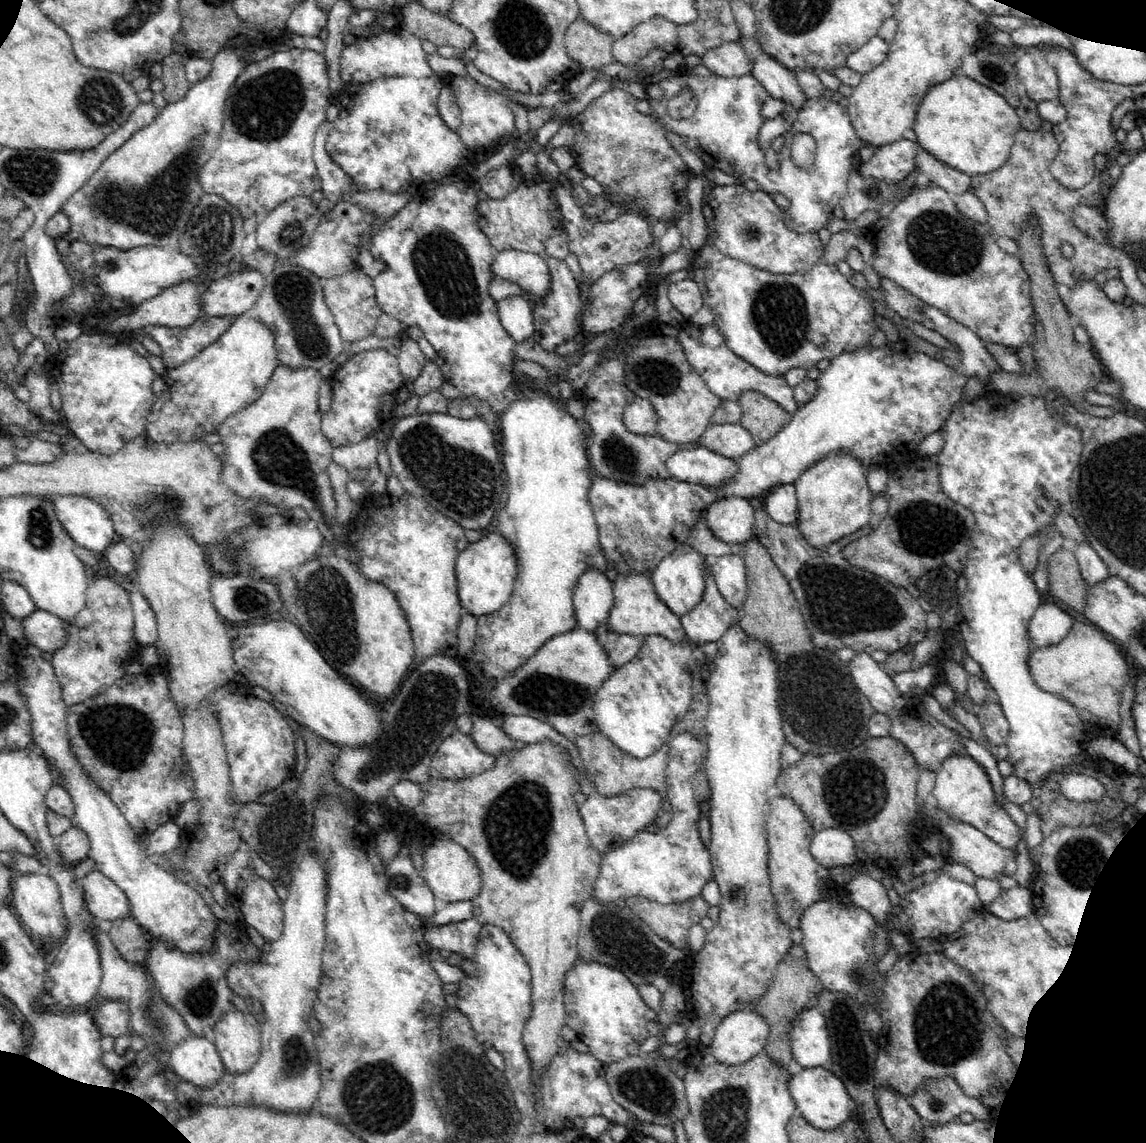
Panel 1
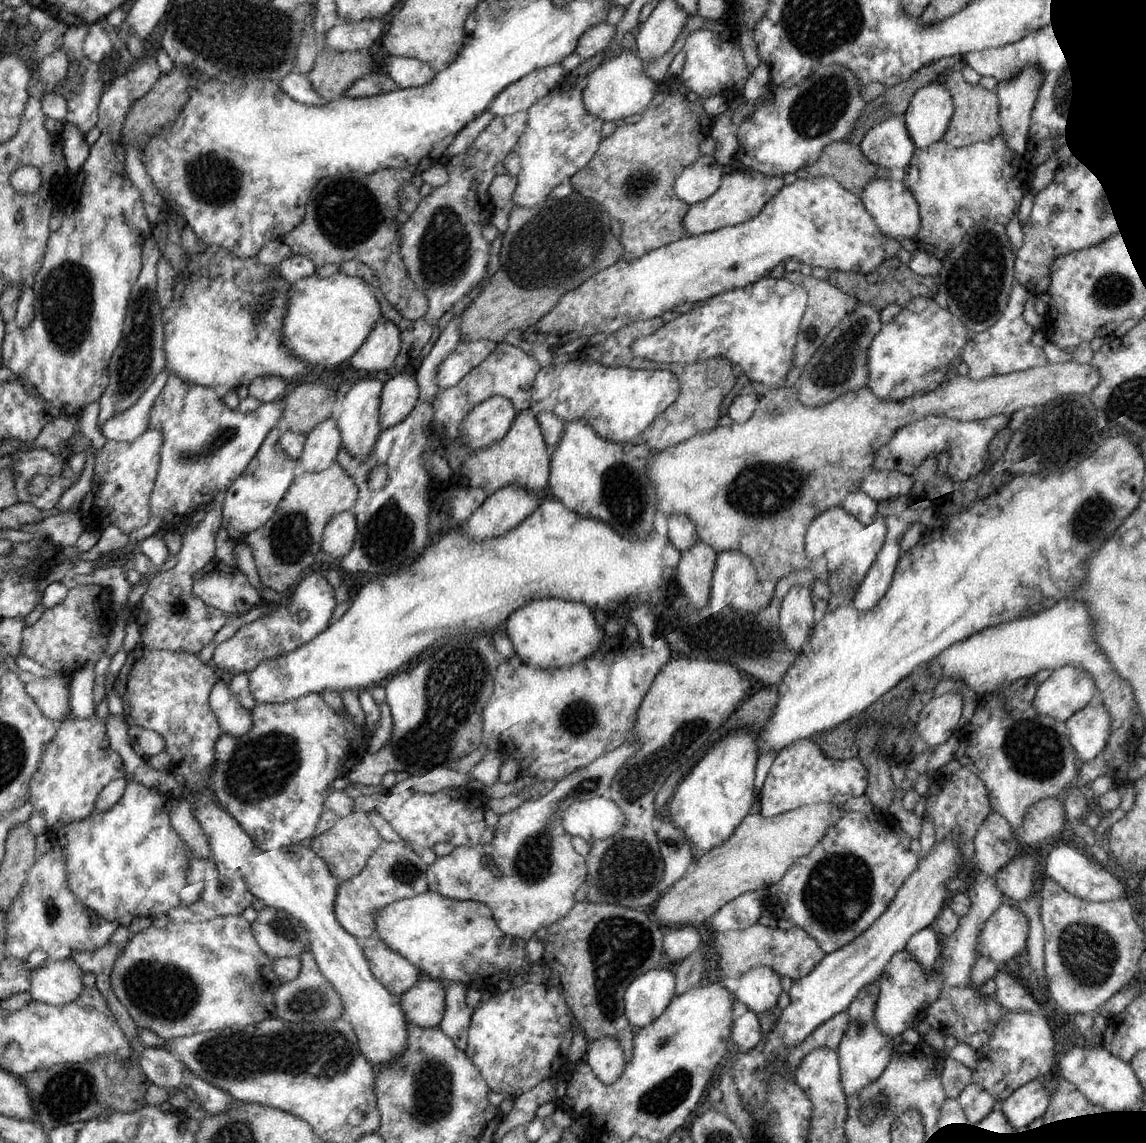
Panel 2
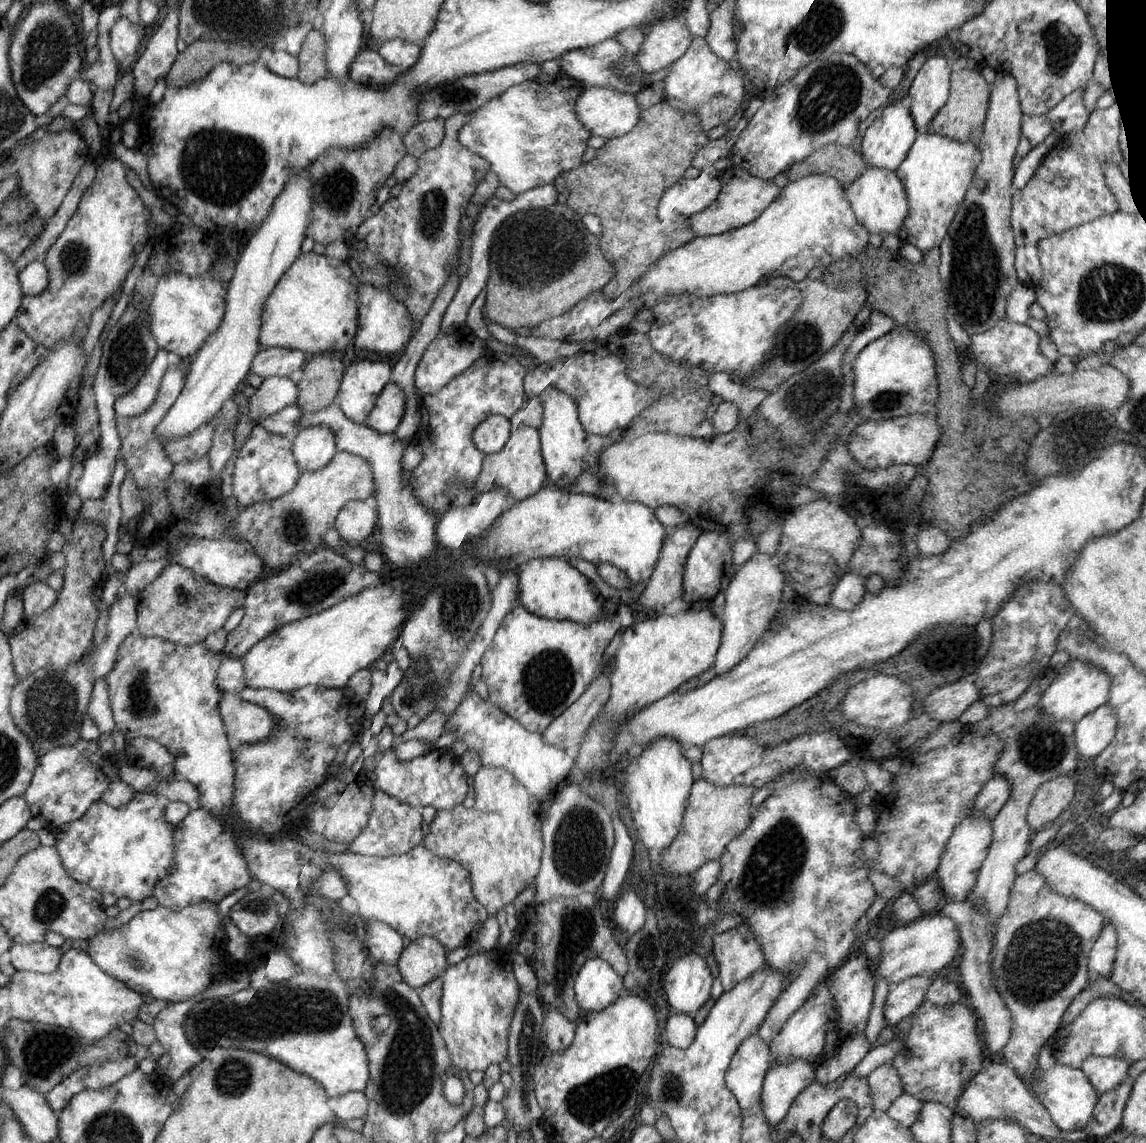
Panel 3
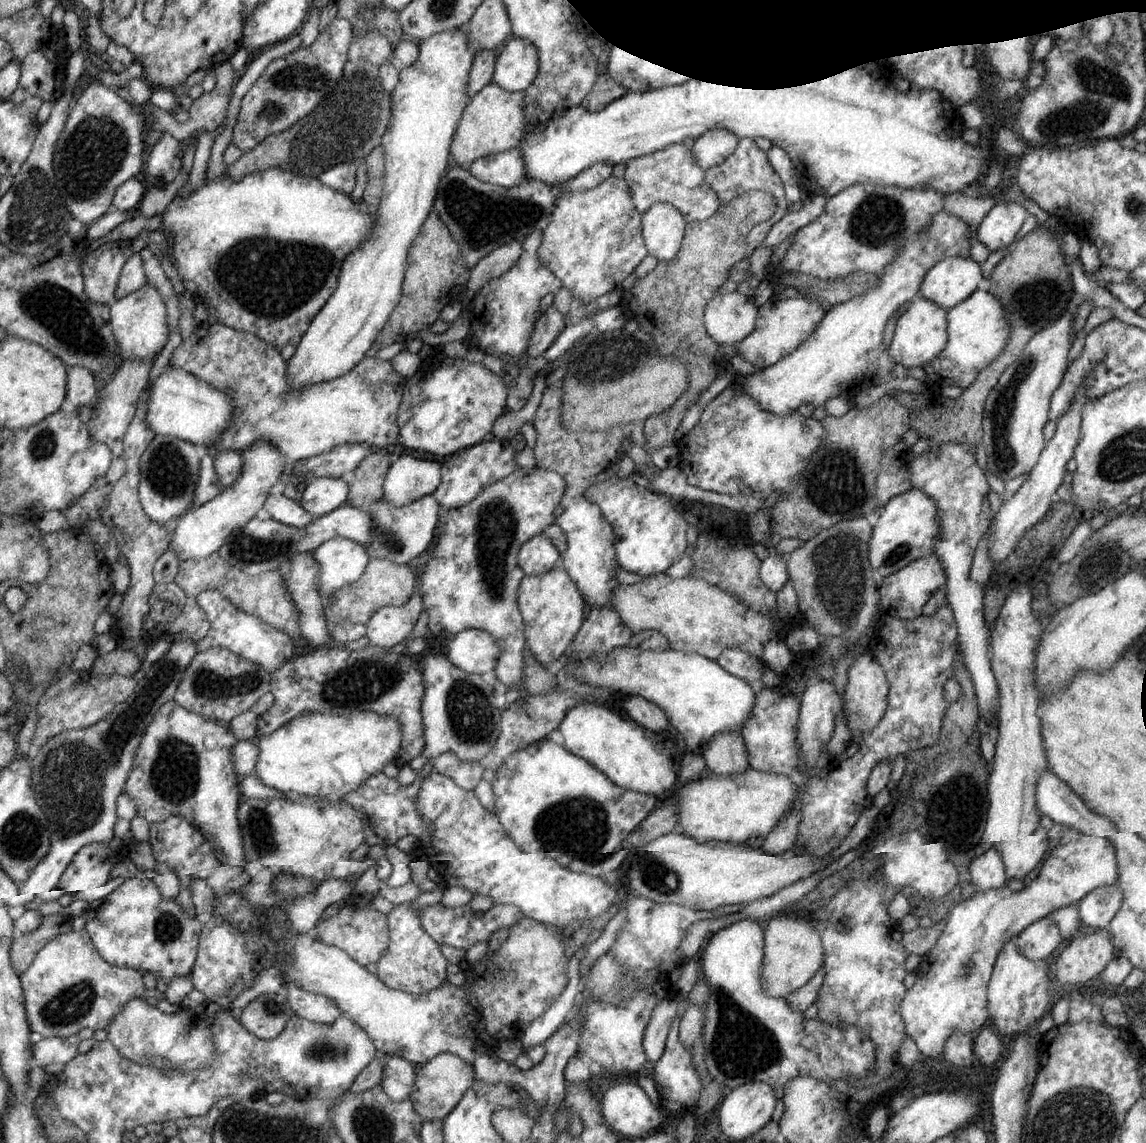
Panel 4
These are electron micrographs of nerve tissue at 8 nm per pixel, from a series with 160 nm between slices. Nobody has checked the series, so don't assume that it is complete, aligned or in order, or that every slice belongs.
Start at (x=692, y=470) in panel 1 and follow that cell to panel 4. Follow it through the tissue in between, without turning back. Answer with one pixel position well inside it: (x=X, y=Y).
(x=409, y=479)

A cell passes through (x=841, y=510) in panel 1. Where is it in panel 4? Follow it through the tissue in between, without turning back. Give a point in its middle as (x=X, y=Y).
(x=361, y=408)

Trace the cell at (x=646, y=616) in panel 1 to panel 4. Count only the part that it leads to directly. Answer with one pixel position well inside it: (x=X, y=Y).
(x=553, y=605)

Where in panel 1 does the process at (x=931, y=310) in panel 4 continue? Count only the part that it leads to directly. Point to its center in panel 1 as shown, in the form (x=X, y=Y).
(x=737, y=1038)

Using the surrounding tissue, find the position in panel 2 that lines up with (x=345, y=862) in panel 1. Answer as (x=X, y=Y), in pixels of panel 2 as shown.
(x=875, y=648)

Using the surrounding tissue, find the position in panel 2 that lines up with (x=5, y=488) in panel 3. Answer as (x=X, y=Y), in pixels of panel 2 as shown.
(x=5, y=516)

